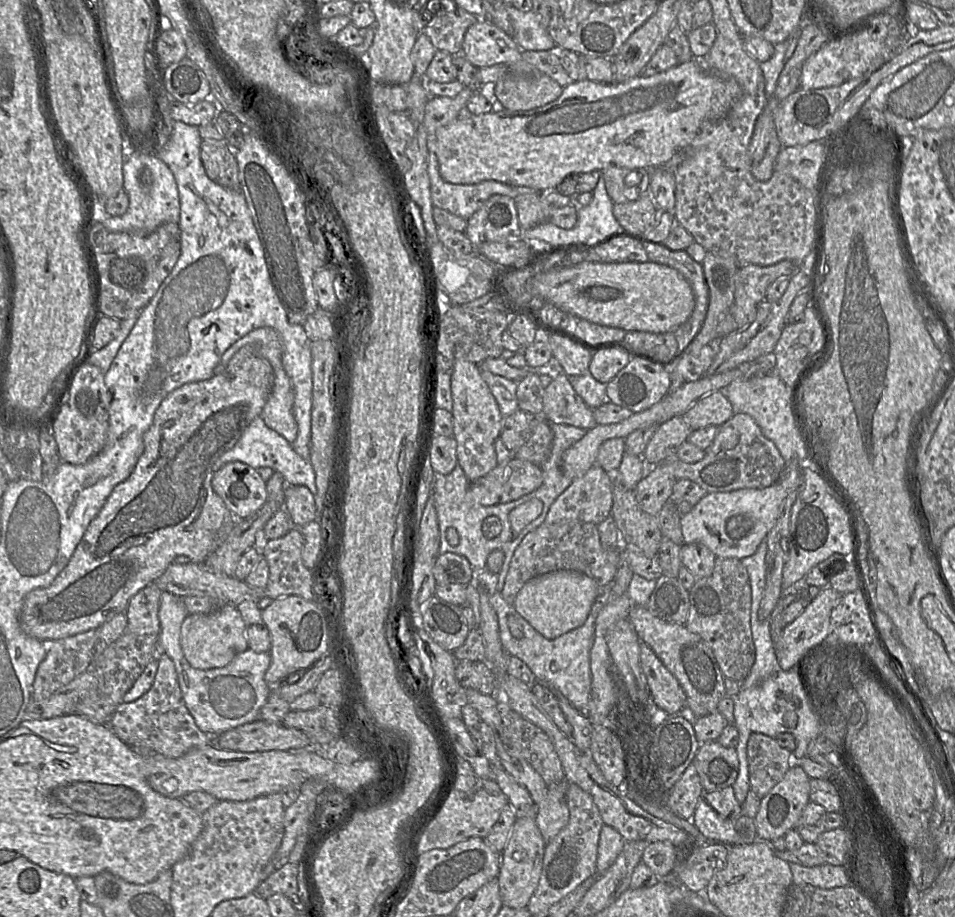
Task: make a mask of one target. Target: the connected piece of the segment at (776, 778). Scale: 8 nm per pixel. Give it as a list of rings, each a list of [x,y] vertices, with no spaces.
[[[762,733],[751,734],[747,757],[750,789],[760,799],[782,780],[793,764],[793,753]]]

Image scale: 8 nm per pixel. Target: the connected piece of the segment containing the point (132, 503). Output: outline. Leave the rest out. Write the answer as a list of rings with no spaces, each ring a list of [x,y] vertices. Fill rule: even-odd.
[[[245,346],[230,359],[224,373],[215,374],[207,380],[184,384],[170,392],[163,399],[155,411],[151,426],[144,433],[144,451],[132,473],[114,487],[100,511],[87,527],[68,564],[58,574],[54,581],[48,587],[34,589],[25,596],[19,615],[19,621],[21,629],[27,635],[41,640],[48,646],[52,641],[70,637],[91,629],[97,629],[116,614],[125,612],[130,599],[141,589],[154,582],[162,575],[166,568],[174,562],[177,556],[185,555],[195,563],[203,563],[205,561],[207,556],[217,545],[218,532],[223,523],[229,516],[233,516],[226,507],[223,499],[212,488],[211,482],[214,475],[212,466],[220,456],[235,446],[249,424],[257,416],[261,415],[270,395],[273,382],[273,368],[269,361],[258,356],[252,346]]]

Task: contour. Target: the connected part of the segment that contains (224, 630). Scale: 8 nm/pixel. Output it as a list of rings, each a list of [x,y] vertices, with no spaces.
[[[227,603],[212,613],[188,614],[180,632],[181,648],[193,668],[213,669],[228,665],[234,657],[249,648],[245,624],[236,606]]]

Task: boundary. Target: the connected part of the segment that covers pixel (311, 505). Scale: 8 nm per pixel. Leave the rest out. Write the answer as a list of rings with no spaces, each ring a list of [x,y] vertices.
[[[286,485],[284,508],[296,527],[303,527],[316,519],[314,495],[303,485]]]

